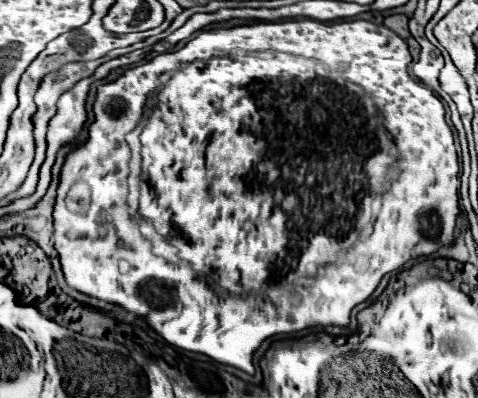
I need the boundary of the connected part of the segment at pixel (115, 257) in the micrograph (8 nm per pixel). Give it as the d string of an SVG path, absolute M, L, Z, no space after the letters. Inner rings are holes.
M305 18L305 20L293 20L293 22L283 22L283 21L275 21L275 22L272 22L272 21L271 21L271 22L267 22L267 21L254 21L254 22L253 22L253 23L252 23L252 24L245 24L245 25L243 25L243 26L235 26L235 28L219 28L219 30L205 30L205 32L201 32L201 34L199 34L199 36L195 36L195 38L193 38L193 40L189 40L189 42L187 42L187 44L185 44L185 46L183 46L183 48L181 48L181 50L177 50L177 51L168 51L168 52L165 52L165 54L159 54L159 56L155 56L155 58L153 58L153 60L149 60L149 62L145 62L145 64L139 64L139 66L133 66L133 68L127 68L127 70L133 70L133 72L127 72L127 70L125 70L125 72L123 72L123 74L121 74L121 76L119 76L119 78L117 78L117 80L115 80L115 82L107 82L107 84L101 84L101 86L97 86L97 98L95 98L95 102L93 102L93 114L95 114L95 118L93 118L93 122L91 122L91 124L89 124L89 138L87 138L87 142L85 142L85 144L83 144L83 146L79 146L79 148L77 148L77 150L73 150L73 151L71 151L71 152L69 152L69 154L67 154L67 158L65 158L65 162L63 162L63 166L62 166L62 168L61 168L61 182L59 182L59 188L57 188L57 202L55 202L55 210L53 210L53 224L55 224L55 230L53 230L53 246L55 246L55 250L57 250L57 254L59 254L59 260L61 260L61 266L63 266L63 274L65 274L65 280L67 280L67 284L69 284L69 286L71 286L71 288L75 288L75 290L79 290L79 292L83 292L83 294L87 294L87 296L91 296L91 298L97 298L97 300L103 300L103 302L109 302L109 304L115 304L115 306L121 306L121 308L125 308L125 310L127 310L127 312L131 312L131 314L135 314L135 316L141 316L141 318L143 318L143 320L145 320L145 322L147 322L147 324L149 324L149 326L151 326L151 328L153 328L153 330L155 330L155 332L157 332L157 334L159 334L159 336L161 336L161 338L163 338L163 340L165 340L165 342L169 342L169 344L171 344L171 346L175 346L175 348L181 348L181 350L187 350L187 352L197 352L197 354L205 354L205 356L209 356L209 358L211 358L211 360L215 360L215 362L219 362L219 364L227 364L227 366L233 366L233 368L239 368L239 370L243 370L243 372L247 372L247 374L255 374L255 370L253 370L253 364L249 364L249 358L247 358L247 356L253 356L253 354L255 354L255 350L257 350L257 348L259 348L259 346L261 346L261 342L265 342L265 340L267 340L267 338L271 338L271 336L275 336L275 334L293 334L293 332L299 332L299 330L305 330L305 328L313 328L313 326L343 326L343 328L347 328L347 326L349 326L349 320L351 320L351 310L353 310L353 308L355 308L355 306L357 306L357 304L361 304L361 302L365 302L365 300L367 300L367 298L369 298L369 296L371 296L371 294L373 294L373 292L375 292L375 288L377 288L377 284L379 284L379 282L381 282L381 278L383 278L383 276L385 276L385 274L389 274L389 272L395 272L395 270L399 270L399 268L401 268L401 266L403 266L403 264L407 264L407 262L409 262L409 260L415 260L415 258L419 258L419 256L431 256L431 254L435 254L435 252L437 252L437 250L439 250L439 248L441 248L441 246L451 246L451 244L453 244L453 240L455 240L455 236L453 236L453 228L455 228L455 220L457 220L457 214L459 214L459 196L457 196L457 194L459 194L459 186L461 186L461 182L459 182L459 166L457 166L457 156L455 156L455 144L453 144L453 134L451 134L451 128L449 128L449 126L447 126L447 122L445 122L445 108L443 108L443 104L441 104L441 100L439 100L439 98L437 98L437 96L435 96L435 94L433 94L433 90L429 90L429 88L425 88L425 86L423 86L423 84L421 84L421 82L417 82L417 80L415 80L415 78L411 78L411 76L409 76L409 64L411 64L411 54L409 54L409 48L407 48L407 44L405 44L405 40L403 40L403 38L399 38L399 36L397 36L397 34L395 34L395 32L393 32L393 30L389 30L389 28L385 28L385 26L379 26L379 24L373 24L373 22L370 22L370 21L369 21L369 20L361 20L361 19L355 19L355 20L352 20L352 21L350 21L350 22L349 22L349 21L343 21L343 22L319 22L319 20L317 20L317 22L315 22L315 20L311 20L311 18ZM323 78L324 78L324 79L326 79L326 80L329 80L329 81L331 81L331 86L315 86L315 82L317 82L317 80L323 80ZM371 98L373 98L373 100L375 100L375 104L377 104L377 106L379 106L379 110L381 110L381 116L379 116L379 110L373 110L373 100L371 100ZM383 126L385 126L385 128L387 128L387 130L389 130L389 132L391 132L391 134L393 134L393 138L395 138L395 144L397 144L397 150L399 150L399 154L397 154L397 153L396 153L396 152L395 152L395 151L394 151L394 150L393 150L393 151L391 151L391 147L390 147L390 145L389 145L389 140L390 140L390 139L391 139L391 137L390 137L390 136L389 136L389 135L388 135L388 133L387 133L387 130L385 130L385 128L383 128ZM379 141L380 141L380 146L381 146L381 148L382 148L382 150L383 150L383 152L384 152L384 154L385 154L385 155L386 155L386 156L389 156L389 158L392 158L392 157L393 157L393 158L392 158L392 160L391 160L391 159L390 159L390 161L386 161L386 158L385 158L385 157L383 157L383 158L384 158L384 159L383 159L383 158L380 158L380 157L371 157L371 156L373 156L373 154L375 154L375 152L377 152L377 150L379 150ZM391 169L392 169L392 184L391 184L391 188L389 188L389 192L385 192L385 194L383 194L383 196L381 196L381 200L383 200L383 204L382 204L382 208L381 208L381 207L379 207L379 208L377 208L377 212L375 212L375 214L369 214L369 212L373 212L373 210L363 210L363 215L362 215L362 218L357 218L357 212L359 212L359 204L361 204L361 200L365 200L365 196L367 196L367 194L369 194L369 192L367 192L367 175L368 175L368 177L369 177L369 179L370 179L370 180L372 180L372 181L373 181L373 177L376 177L376 176L377 176L377 175L378 175L378 174L382 174L382 175L381 175L381 176L382 176L382 177L380 177L380 179L382 179L382 181L384 181L384 182L382 182L382 183L381 183L381 180L380 180L380 181L379 181L379 183L380 183L380 184L387 184L387 182L385 182L385 181L388 181L388 178L389 178L389 175L390 175L390 176L391 176ZM141 180L145 180L145 182L147 182L147 186L139 186L139 182L141 182ZM125 184L127 184L127 186L128 186L128 196L127 196L127 203L128 203L128 205L129 205L129 214L130 214L130 216L131 216L131 217L132 217L132 218L134 218L134 217L135 217L135 213L136 213L136 210L135 210L135 209L131 209L131 202L138 202L138 199L139 199L139 213L138 213L138 212L137 212L137 213L136 213L136 219L131 219L131 218L130 218L130 217L129 217L129 220L131 220L131 222L135 222L135 224L137 224L137 230L139 230L139 227L140 227L140 230L139 230L139 234L137 234L137 232L133 232L133 228L131 228L131 226L125 226L125 228L123 228L123 226L121 226L121 228L115 228L115 230L113 230L113 232L117 232L117 234L111 234L111 236L107 236L107 238L103 238L103 240L101 240L101 238L99 238L99 236L97 236L97 224L95 224L95 220L97 220L97 214L99 214L99 210L101 210L101 212L105 212L105 214L115 214L115 218L119 218L119 208L121 208L121 206L123 206L123 200L125 200L125 194L123 194L123 186L125 186ZM319 204L337 204L337 206L343 206L343 212L337 212L337 214L335 214L335 220L339 220L339 232L343 232L343 234L345 234L345 235L344 235L344 236L343 236L343 237L342 237L342 238L339 238L339 240L337 240L337 244L335 244L335 242L333 242L333 240L327 240L327 242L329 242L329 244L327 244L327 246L329 246L329 250L331 250L331 252L333 252L333 256L335 256L335 258L333 258L333 262L331 262L331 264L327 264L327 268L325 268L325 270L323 270L323 272L327 272L327 276L317 276L317 278L319 278L319 280L317 280L317 282L315 282L315 278L311 278L311 280L307 280L307 282L305 282L305 284L301 284L301 288L297 288L297 290L295 290L295 292L293 292L293 296L287 296L287 298L283 298L283 304L281 304L281 306L273 306L273 304L271 304L271 302L269 302L269 300L267 300L267 298L265 298L265 296L263 296L263 294L261 294L261 292L265 292L265 290L267 290L267 288L269 288L269 286L277 286L277 284L285 284L285 282L291 282L291 280L293 280L293 282L295 282L295 278L297 278L297 274L299 274L299 270L297 270L297 268L299 268L299 262L301 262L301 258L303 258L303 254L305 254L305 250L303 250L303 244L305 244L305 242L307 242L307 240L309 240L309 238L313 238L313 236L315 236L315 234L317 234L317 232L319 232L319 228L325 228L325 226L327 226L327 222L331 222L331 220L333 220L333 216L331 216L331 212L327 212L327 216L321 216L321 218L317 218L317 220L315 220L315 212L317 212L317 210L315 210L315 208L319 208ZM255 208L259 208L259 212L263 212L263 208L267 208L267 212L263 212L263 216L247 216L247 214L251 214L251 212L255 212ZM423 222L431 222L431 224L429 224L429 226L427 226L427 228L423 228L423 232L419 232L419 228L421 228L421 226L423 226ZM142 235L143 235L143 236L144 236L144 237L145 237L145 238L147 238L147 239L149 239L149 240L150 240L150 241L151 241L151 243L152 243L152 246L153 246L153 248L152 248L152 251L153 251L153 253L154 253L154 254L155 254L155 255L157 255L157 256L161 256L161 257L163 257L163 258L164 258L164 259L166 259L166 260L168 260L168 261L170 261L170 262L172 262L172 263L177 263L177 262L179 262L179 258L181 258L181 260L183 260L183 262L187 262L187 264L189 264L189 266L191 266L191 268L189 268L189 266L183 266L183 264L169 264L169 262L165 262L165 260L163 260L163 258L155 258L155 256L153 256L153 254L151 254L151 244L149 244L149 242L147 242L147 239L145 239L145 238L143 238L143 236L142 236ZM341 250L342 250L342 251L347 251L347 252L345 252L345 262L343 262L343 264L333 264L333 263L335 263L335 262L336 262L336 261L337 261L337 259L338 259L338 254L339 254L339 252L340 252L340 251L341 251ZM211 272L215 272L215 276L217 276L217 278L219 278L219 284L221 284L221 286L225 286L225 292L227 292L227 294L233 294L233 296L225 296L225 298L219 298L219 296L217 296L217 294L215 294L215 292L213 292L213 288L211 288L211 286L209 286L209 284L207 284L207 282L205 282L205 280L201 280L201 276L203 276L203 278L207 278L207 280L209 280L209 276L211 276Z

